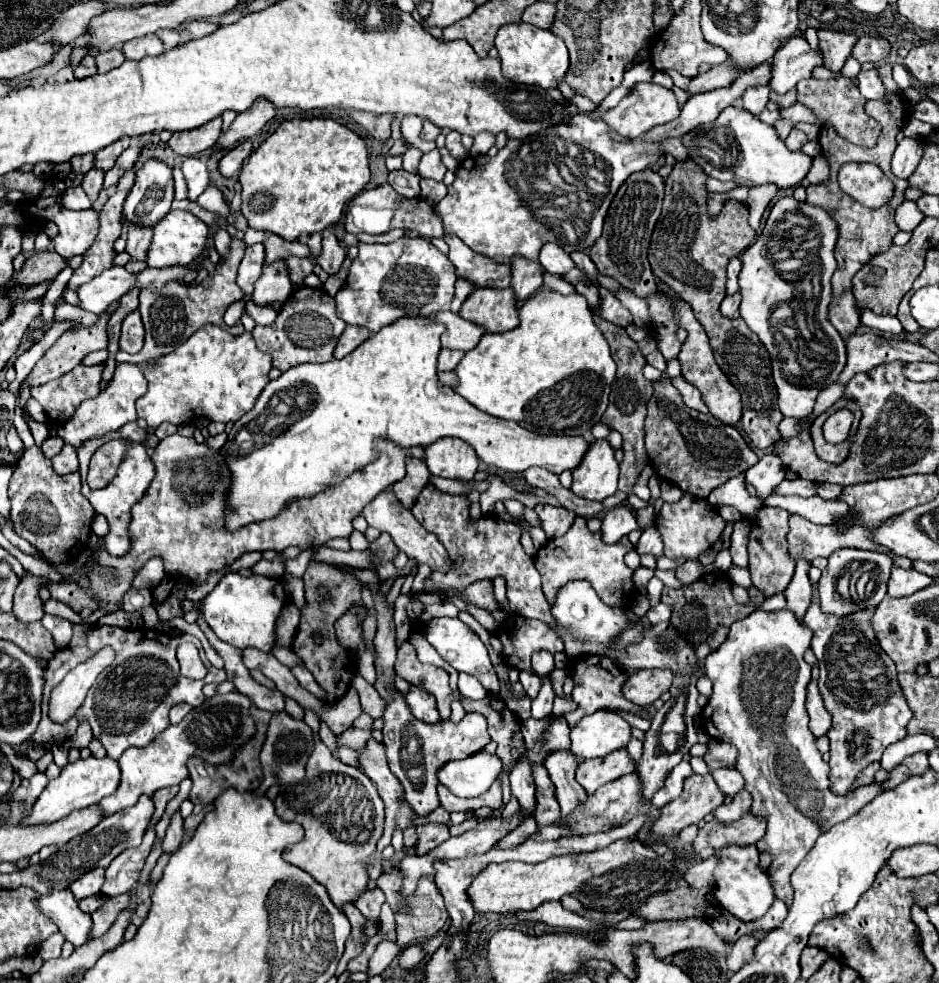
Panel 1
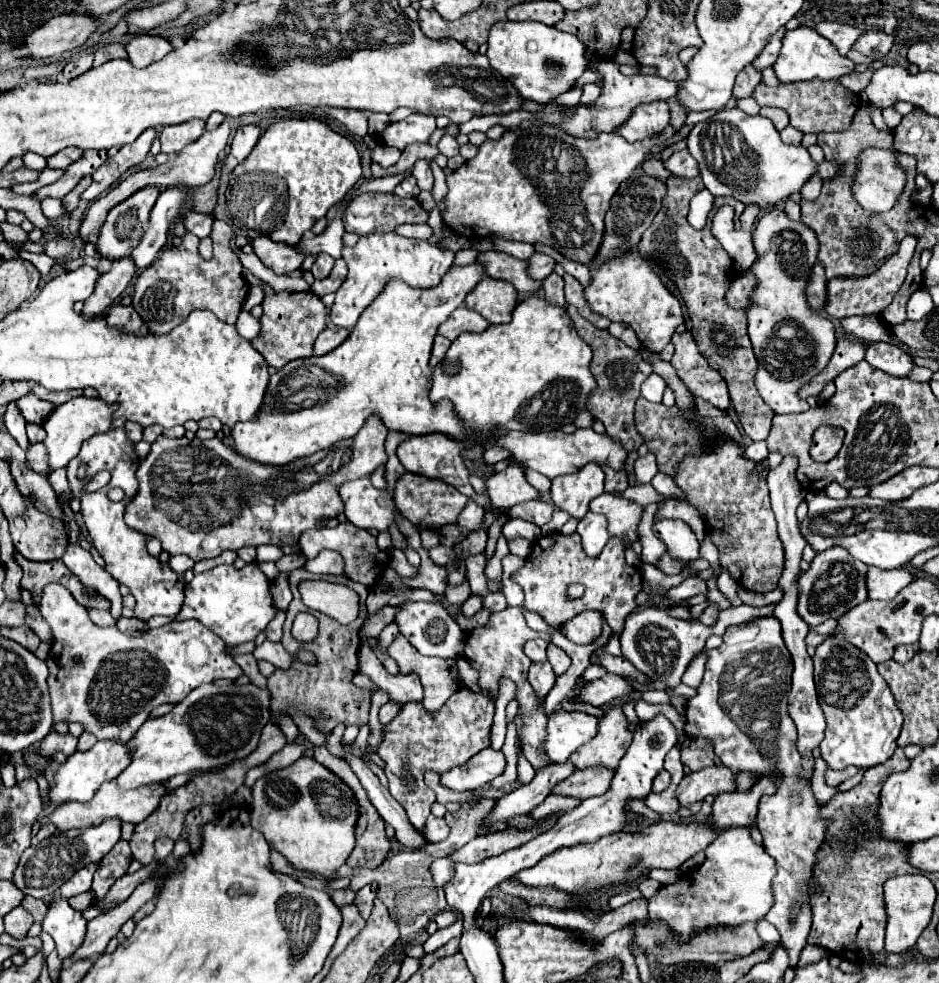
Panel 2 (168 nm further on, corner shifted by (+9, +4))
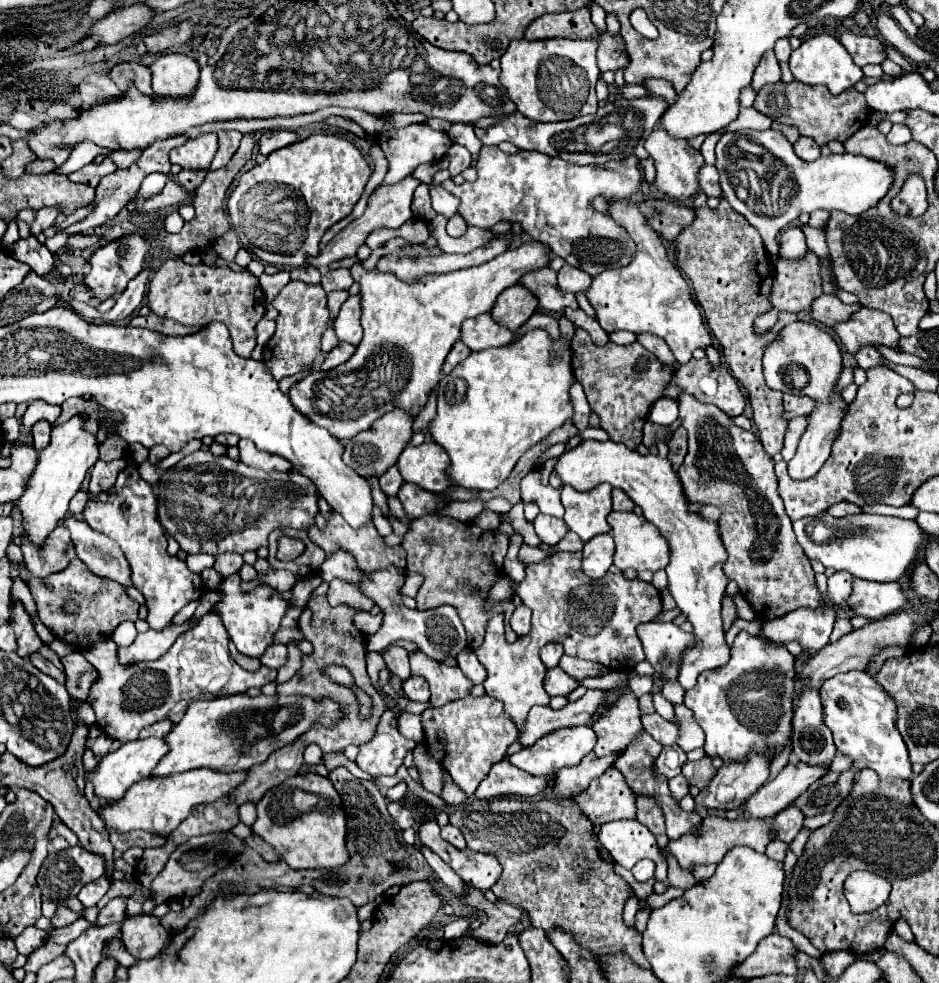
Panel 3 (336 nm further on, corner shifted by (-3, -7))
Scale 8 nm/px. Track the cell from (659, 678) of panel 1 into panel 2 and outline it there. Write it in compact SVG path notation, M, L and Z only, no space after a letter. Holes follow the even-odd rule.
M605 673L601 679L595 679L581 689L581 693L575 697L575 703L589 703L589 705L605 705L613 699L621 699L623 695L629 695L633 687L621 677Z

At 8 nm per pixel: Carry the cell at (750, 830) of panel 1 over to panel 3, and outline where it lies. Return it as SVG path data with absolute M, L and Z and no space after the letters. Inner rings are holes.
M787 764L781 774L763 784L749 800L743 804L743 812L747 818L773 818L777 812L785 810L797 796L801 796L815 780L825 774L821 766L809 764Z

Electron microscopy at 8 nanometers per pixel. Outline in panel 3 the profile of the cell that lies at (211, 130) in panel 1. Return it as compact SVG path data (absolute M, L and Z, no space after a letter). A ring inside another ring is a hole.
M201 134L197 138L189 138L185 144L173 148L171 150L171 164L179 164L181 168L191 168L191 170L207 168L213 160L215 152L217 152L217 134Z

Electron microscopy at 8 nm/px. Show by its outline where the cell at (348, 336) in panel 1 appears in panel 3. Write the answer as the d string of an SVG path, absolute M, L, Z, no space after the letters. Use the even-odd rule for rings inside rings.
M339 342L339 344L327 354L327 358L323 360L321 368L323 368L323 370L331 370L331 368L335 368L335 366L347 362L347 360L353 356L353 352L355 352L355 346L353 346L353 344Z

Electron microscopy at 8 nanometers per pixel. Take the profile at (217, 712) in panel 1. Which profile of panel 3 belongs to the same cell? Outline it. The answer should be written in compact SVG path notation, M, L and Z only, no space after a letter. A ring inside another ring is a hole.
M235 694L217 700L197 700L189 704L189 712L165 736L169 752L157 764L151 776L171 776L195 768L209 768L217 772L249 770L267 760L271 752L293 742L307 732L315 722L333 724L341 716L339 704L333 700L315 702L301 696L247 696Z

